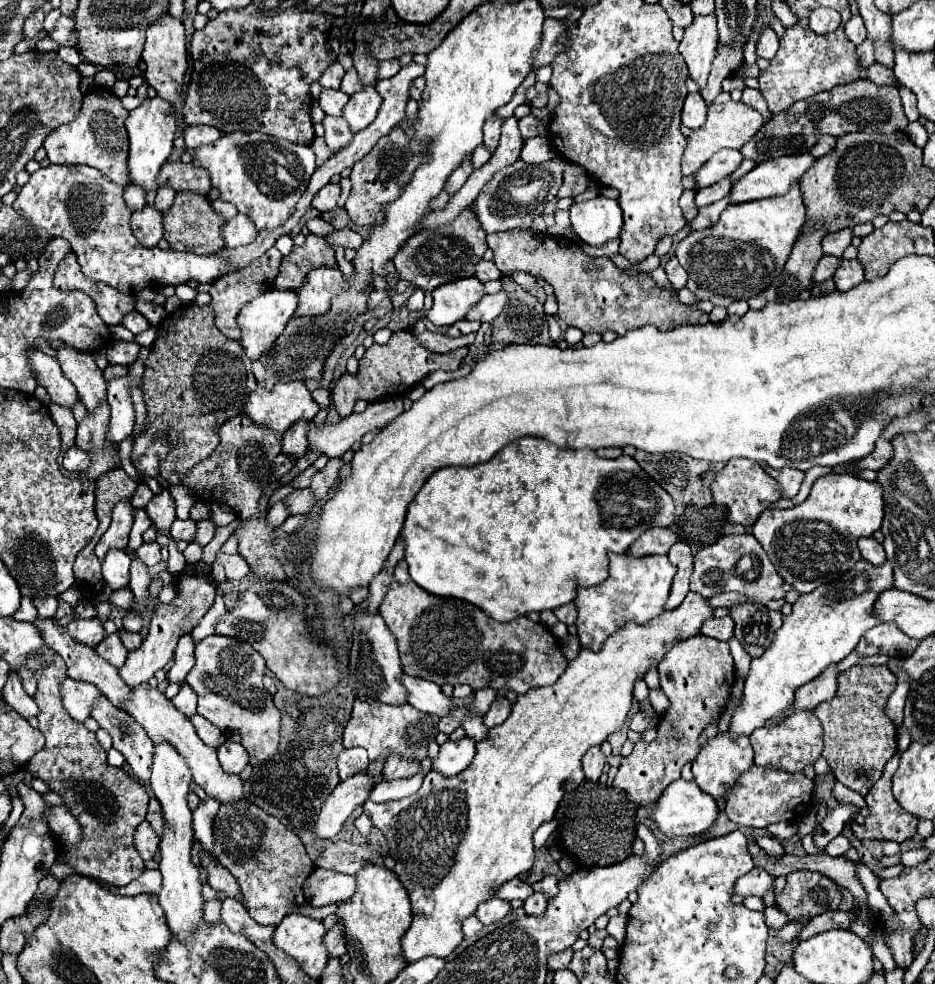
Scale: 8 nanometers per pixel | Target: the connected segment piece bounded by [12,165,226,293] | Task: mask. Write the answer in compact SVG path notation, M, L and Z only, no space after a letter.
M48 165L30 175L30 181L22 187L12 207L30 225L46 229L50 237L70 241L86 279L106 283L122 293L138 293L154 285L176 287L190 279L212 283L224 273L226 263L214 255L142 247L130 231L132 211L126 207L122 193L124 189L102 177L98 169L86 165Z

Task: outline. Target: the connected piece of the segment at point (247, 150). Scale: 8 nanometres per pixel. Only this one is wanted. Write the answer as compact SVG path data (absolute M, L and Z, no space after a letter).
M244 131L226 133L210 145L200 145L194 151L192 163L208 171L212 187L220 191L220 199L248 215L258 231L274 231L292 217L294 205L306 191L316 169L314 151L308 145L296 145L272 135Z

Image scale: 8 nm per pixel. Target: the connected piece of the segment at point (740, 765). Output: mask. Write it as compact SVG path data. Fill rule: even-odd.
M718 733L716 737L712 737L704 743L700 755L692 761L692 773L694 773L696 785L722 803L722 801L726 801L726 789L730 789L734 785L734 781L740 777L740 773L750 769L752 763L754 763L754 751L752 751L748 737L730 739L728 733Z

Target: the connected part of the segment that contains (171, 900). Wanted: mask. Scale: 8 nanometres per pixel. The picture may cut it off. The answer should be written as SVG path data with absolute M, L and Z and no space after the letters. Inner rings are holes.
M158 741L154 743L154 763L152 763L152 777L150 787L156 795L156 799L162 805L162 817L164 817L164 833L160 839L160 873L162 873L162 891L158 893L160 905L166 911L168 927L176 939L188 939L194 935L198 921L202 919L204 911L204 897L202 897L202 881L200 881L200 867L192 863L192 811L188 807L186 795L190 791L192 773L186 765L186 759L174 749L170 743Z

